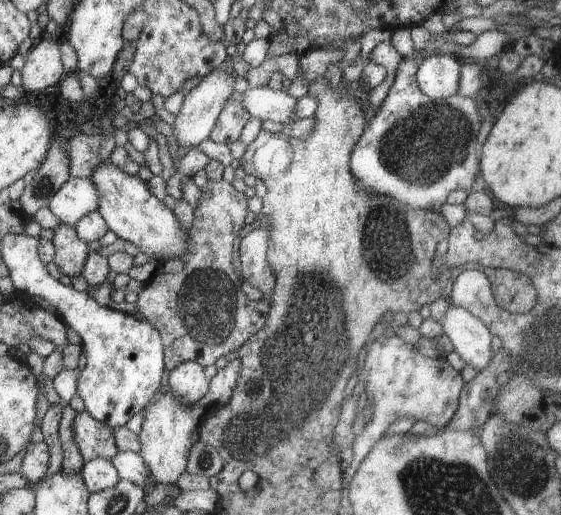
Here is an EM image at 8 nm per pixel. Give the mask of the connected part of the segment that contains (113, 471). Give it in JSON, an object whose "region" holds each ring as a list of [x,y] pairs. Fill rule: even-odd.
{"region":[[[94,458],[83,465],[82,479],[88,491],[98,493],[112,489],[120,481],[118,469],[109,459]]]}

